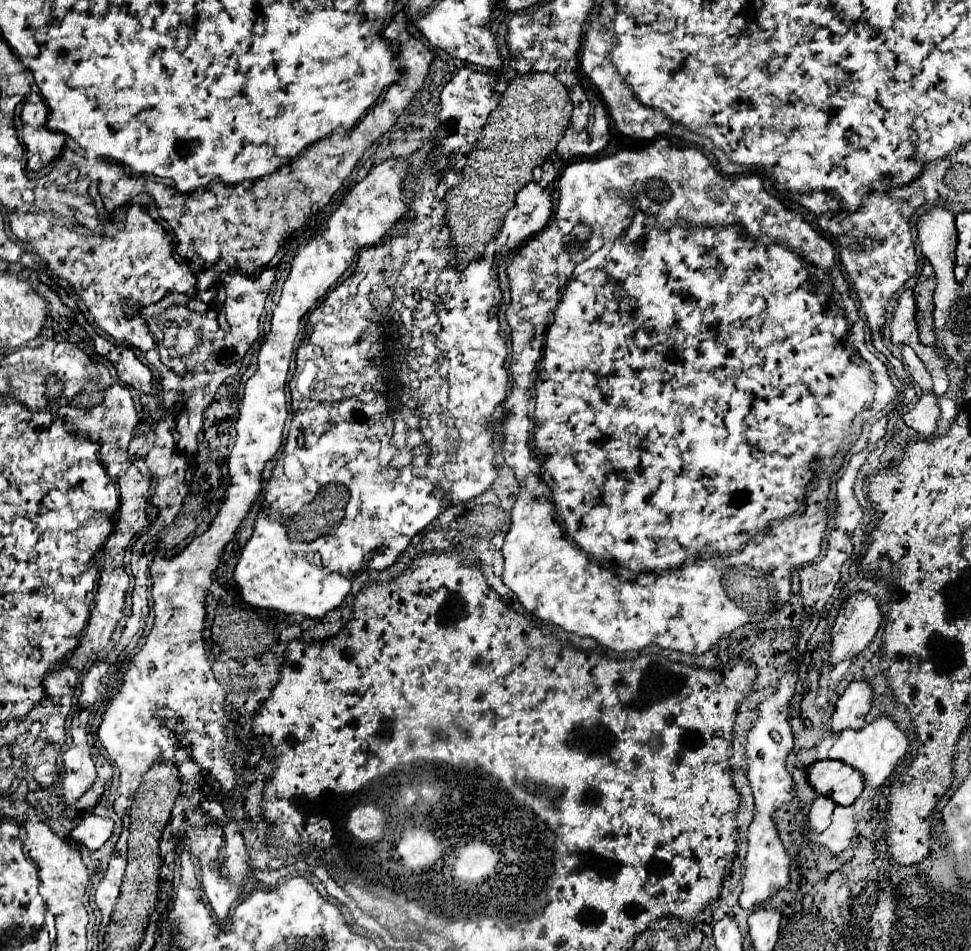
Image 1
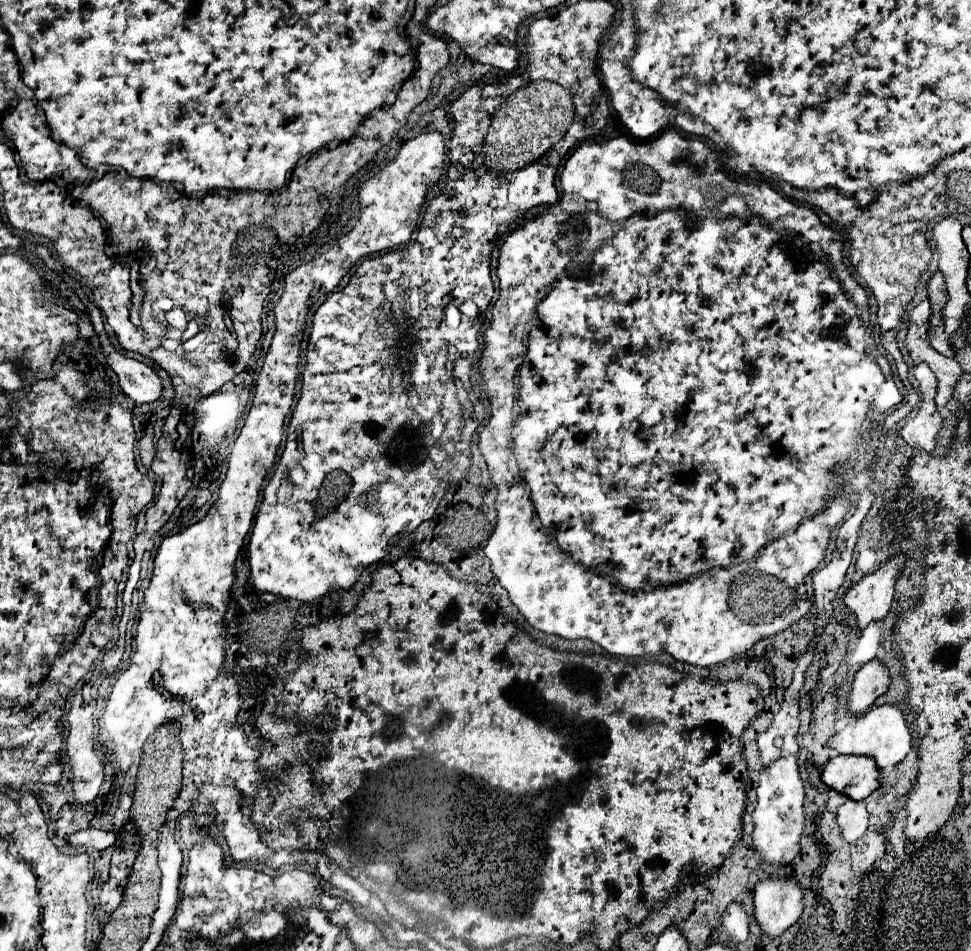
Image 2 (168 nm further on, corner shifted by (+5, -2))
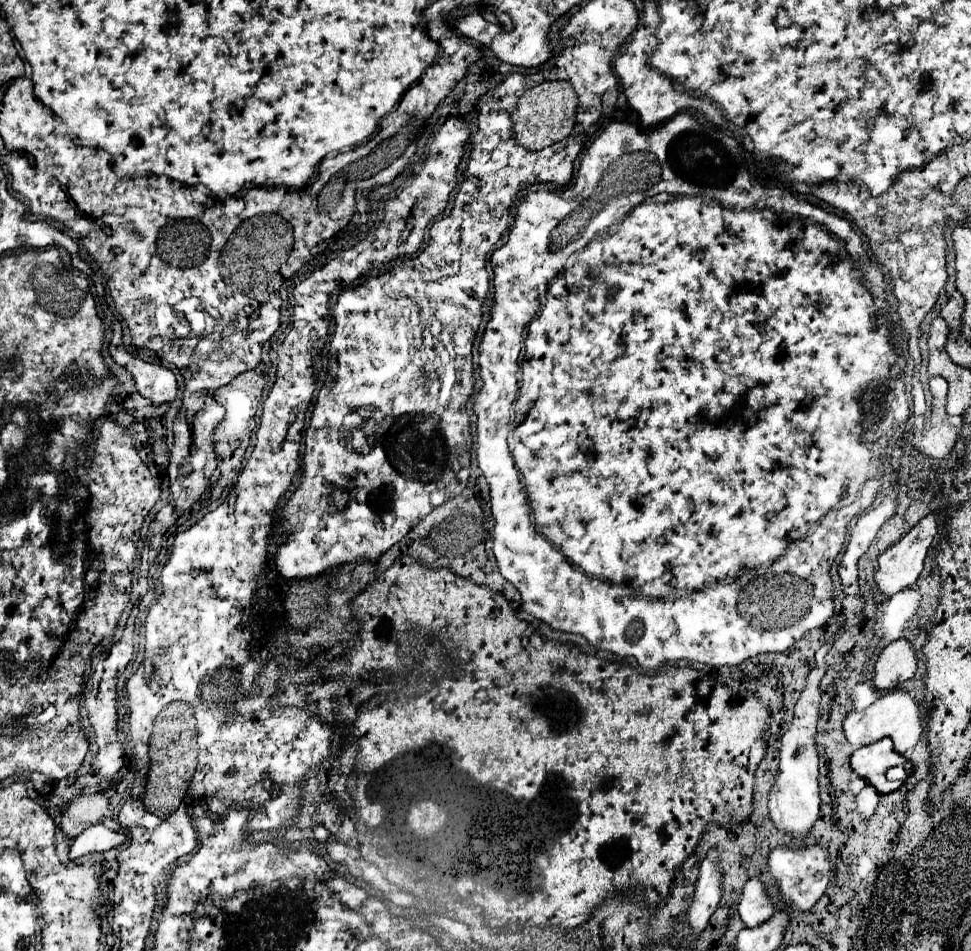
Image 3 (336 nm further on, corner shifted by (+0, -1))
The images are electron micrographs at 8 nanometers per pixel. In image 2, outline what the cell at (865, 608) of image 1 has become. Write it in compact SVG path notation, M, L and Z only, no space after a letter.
M893 556L877 572L867 574L861 582L847 590L843 604L855 614L857 630L865 630L871 622L879 622L887 616L893 602L895 580L903 568L903 562L903 556Z

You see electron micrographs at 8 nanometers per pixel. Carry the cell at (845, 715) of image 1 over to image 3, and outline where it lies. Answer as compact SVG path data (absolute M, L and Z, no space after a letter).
M898 639L890 643L878 657L874 685L878 689L894 689L898 683L914 677L916 667L918 659L912 643L906 639Z

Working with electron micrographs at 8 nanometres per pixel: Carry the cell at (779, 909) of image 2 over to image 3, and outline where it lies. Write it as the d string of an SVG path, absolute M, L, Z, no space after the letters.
M808 845L808 847L776 847L768 857L770 873L780 883L780 899L786 901L792 911L810 911L812 905L824 895L830 883L830 853L824 845Z

